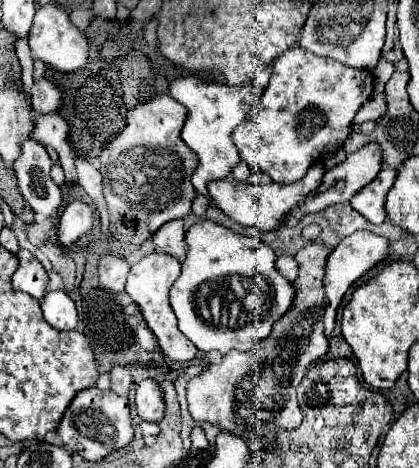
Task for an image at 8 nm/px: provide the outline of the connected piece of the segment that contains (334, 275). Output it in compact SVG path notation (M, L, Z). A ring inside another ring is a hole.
M361 230L357 234L351 234L347 238L343 238L335 248L333 252L329 254L327 258L327 266L325 266L325 278L323 278L323 286L325 286L325 296L327 296L327 302L325 302L325 316L323 316L323 324L325 324L325 336L331 338L331 332L333 332L333 326L335 326L335 312L337 312L337 306L341 304L343 300L343 294L349 290L349 286L361 278L367 270L371 270L377 262L381 262L389 252L389 242L387 238L383 236L377 236L369 230Z

